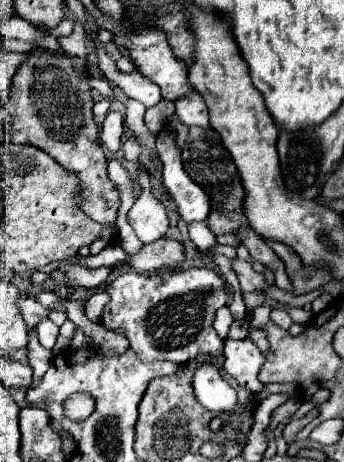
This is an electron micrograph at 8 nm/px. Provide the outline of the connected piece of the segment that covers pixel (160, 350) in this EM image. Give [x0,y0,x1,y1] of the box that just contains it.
[102,269,228,365]

